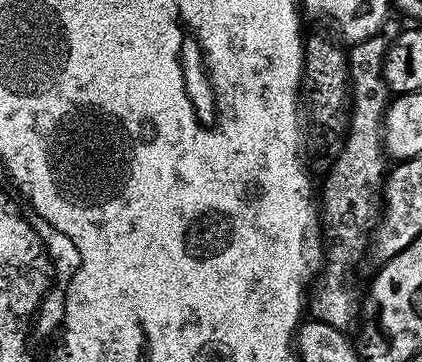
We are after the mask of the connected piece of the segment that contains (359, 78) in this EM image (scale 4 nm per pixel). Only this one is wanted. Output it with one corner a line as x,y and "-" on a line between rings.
382,32
371,36
362,42
354,42
348,47
349,56
349,120
345,131
343,148
332,159
333,167
325,178
325,187
319,190
319,225
323,231
323,238
327,245
323,250
323,269
316,275
311,289
307,294
307,314
309,318
318,318
323,324
331,324
331,328
343,331
354,325
359,314
359,294
353,287
353,269
357,266
361,254
366,253
371,241
371,235
377,229
377,220
383,209
383,187
387,173
387,155
383,141
383,127
385,112
389,108
391,95
387,84
383,80
383,64
389,51
390,35

